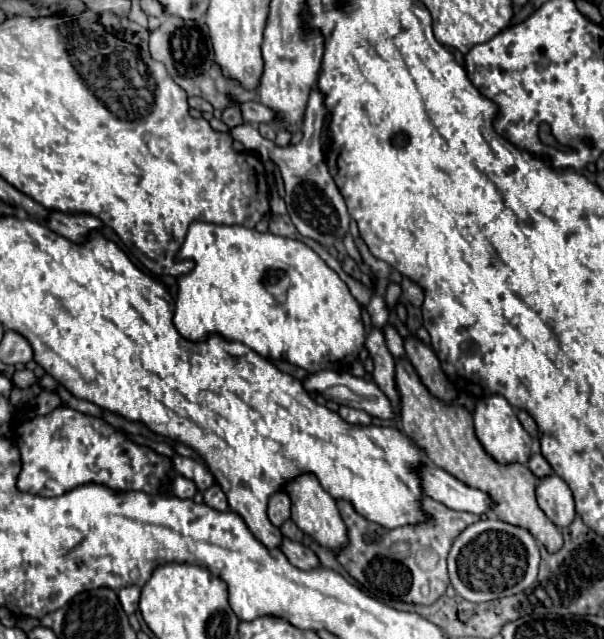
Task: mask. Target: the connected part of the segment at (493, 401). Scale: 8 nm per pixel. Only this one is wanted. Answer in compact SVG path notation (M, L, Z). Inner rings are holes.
M488 396L478 400L476 410L474 410L474 428L480 444L484 450L500 464L528 464L532 456L532 438L530 434L522 428L522 424L516 418L514 408L508 404L504 396Z

